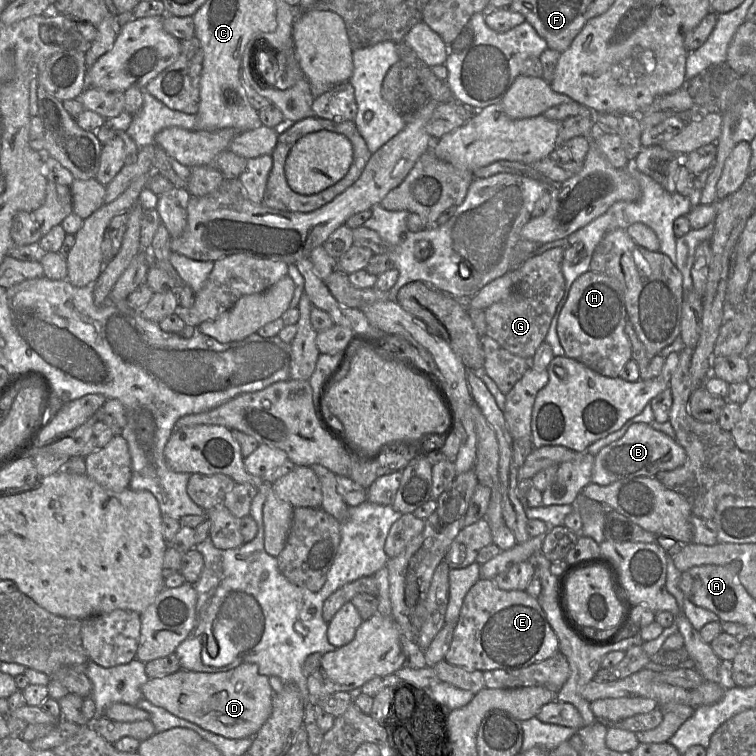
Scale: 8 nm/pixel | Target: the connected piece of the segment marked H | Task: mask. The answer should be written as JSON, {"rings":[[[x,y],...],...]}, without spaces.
{"rings":[[[593,271],[581,274],[573,282],[557,321],[557,334],[565,356],[579,361],[600,375],[618,377],[624,365],[632,359],[631,343],[625,332],[626,321],[625,301],[619,282]]]}

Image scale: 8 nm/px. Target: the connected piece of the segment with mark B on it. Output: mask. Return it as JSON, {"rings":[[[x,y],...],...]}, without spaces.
{"rings":[[[633,423],[620,439],[605,446],[594,455],[591,482],[608,485],[625,478],[655,477],[659,472],[671,471],[682,466],[686,459],[686,451],[675,438],[653,429],[650,424]]]}

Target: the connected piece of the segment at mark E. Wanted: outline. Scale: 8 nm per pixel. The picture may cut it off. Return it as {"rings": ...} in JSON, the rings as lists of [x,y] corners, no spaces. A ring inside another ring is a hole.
{"rings":[[[479,579],[465,596],[445,661],[468,671],[518,669],[543,661],[559,652],[558,638],[537,598],[526,591],[502,590],[493,580]]]}

